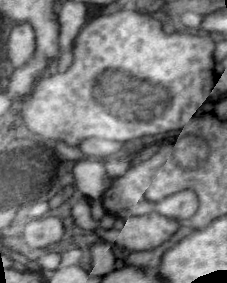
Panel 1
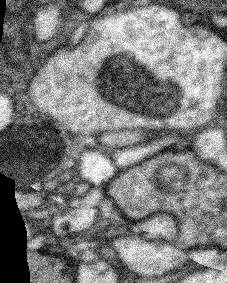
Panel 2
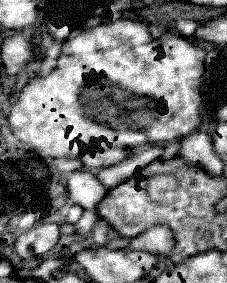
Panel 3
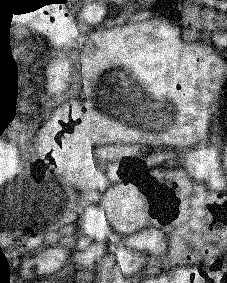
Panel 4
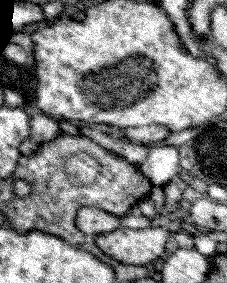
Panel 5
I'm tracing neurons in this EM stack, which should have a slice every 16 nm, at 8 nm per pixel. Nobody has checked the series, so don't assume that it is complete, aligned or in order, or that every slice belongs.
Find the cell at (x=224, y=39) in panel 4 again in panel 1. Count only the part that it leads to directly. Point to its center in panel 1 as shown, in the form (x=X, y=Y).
(x=193, y=20)

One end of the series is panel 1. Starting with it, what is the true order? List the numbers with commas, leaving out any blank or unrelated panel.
1, 5, 3, 2, 4

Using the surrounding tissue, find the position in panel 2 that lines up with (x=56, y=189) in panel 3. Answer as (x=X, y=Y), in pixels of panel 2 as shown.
(x=67, y=162)

